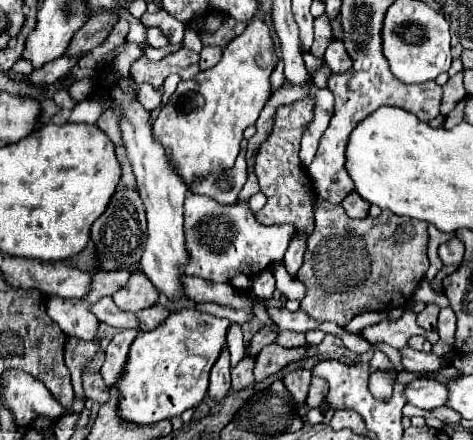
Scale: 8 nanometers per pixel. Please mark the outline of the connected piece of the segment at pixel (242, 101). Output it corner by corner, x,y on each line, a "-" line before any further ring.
254,19
246,25
242,35
234,37
226,45
222,61
216,67
208,71
200,71
196,77
178,83
178,89
172,93
168,105
162,107
158,119
154,121
154,139
158,139
158,143
166,147
166,153
170,155
176,171
182,175
182,179
186,179
186,183
190,183
190,179
194,177
202,177
208,175
210,171
218,171
234,165
234,159
238,157
240,151
240,139
244,129
256,123
262,107
270,99
272,89
268,79
276,63
278,63
278,55
274,51
270,27
264,21

